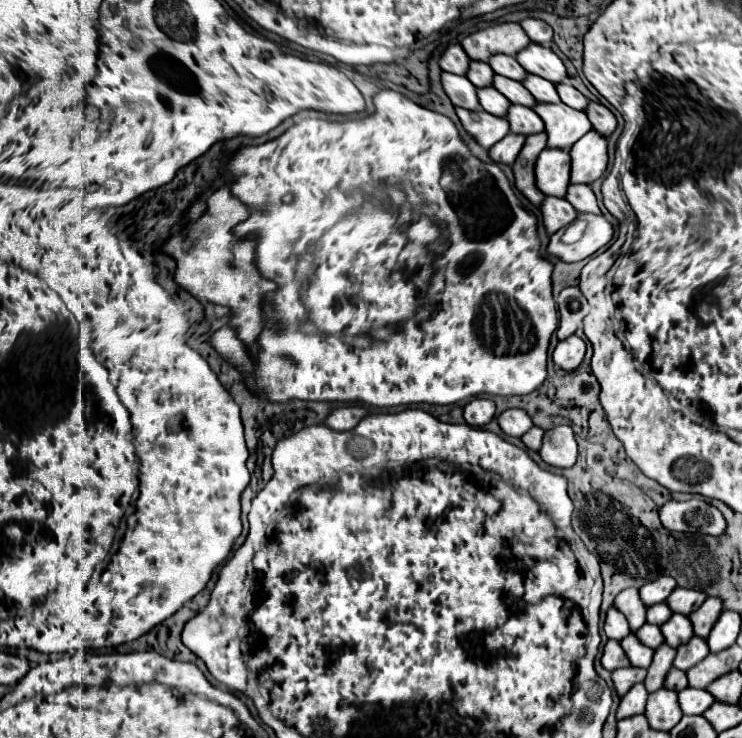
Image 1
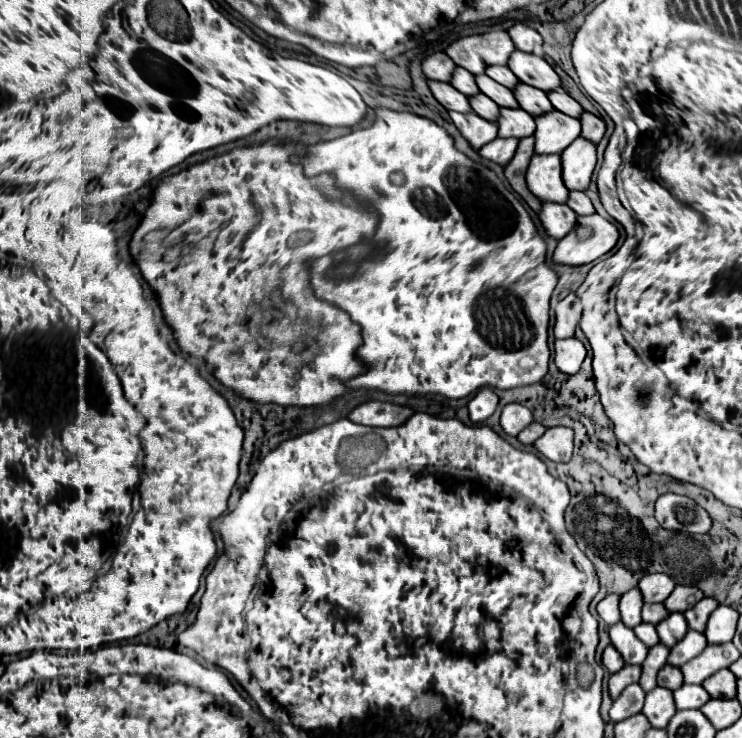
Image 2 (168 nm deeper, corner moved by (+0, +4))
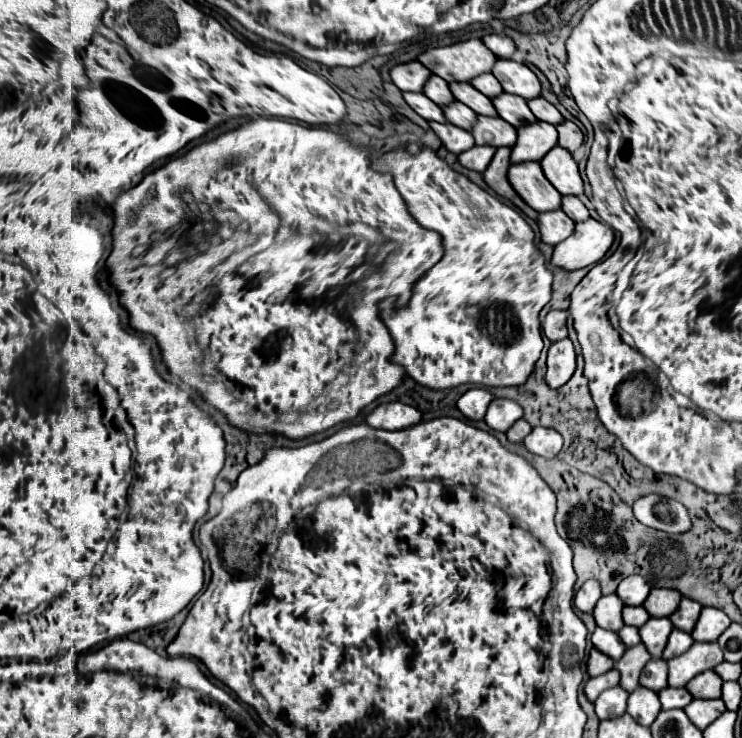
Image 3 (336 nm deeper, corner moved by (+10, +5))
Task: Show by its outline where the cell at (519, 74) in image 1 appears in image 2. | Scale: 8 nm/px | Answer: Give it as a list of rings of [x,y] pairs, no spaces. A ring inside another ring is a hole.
[[[492,66],[492,68],[486,68],[486,74],[496,80],[498,84],[514,90],[516,84],[518,84],[518,78],[512,74],[512,70],[508,70],[508,66]]]

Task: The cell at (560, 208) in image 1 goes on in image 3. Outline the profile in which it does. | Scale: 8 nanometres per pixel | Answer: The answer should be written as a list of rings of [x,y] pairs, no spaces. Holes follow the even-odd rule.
[[[560,209],[558,211],[538,213],[536,223],[540,227],[542,241],[548,243],[548,245],[556,245],[556,243],[564,241],[574,231],[574,221],[564,211],[560,211]]]

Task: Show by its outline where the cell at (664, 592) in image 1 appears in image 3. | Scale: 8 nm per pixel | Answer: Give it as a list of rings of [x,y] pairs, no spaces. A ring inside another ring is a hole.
[[[630,575],[618,585],[616,595],[624,601],[624,605],[642,605],[650,589],[652,585],[642,575]]]

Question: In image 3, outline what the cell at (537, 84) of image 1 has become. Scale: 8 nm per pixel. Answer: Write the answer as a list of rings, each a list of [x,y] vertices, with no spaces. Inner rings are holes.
[[[500,93],[498,97],[492,99],[494,107],[498,109],[498,115],[502,119],[506,119],[510,125],[514,125],[516,129],[526,125],[526,123],[534,123],[536,117],[534,113],[530,111],[526,99],[518,97],[518,95],[512,95],[512,93]]]

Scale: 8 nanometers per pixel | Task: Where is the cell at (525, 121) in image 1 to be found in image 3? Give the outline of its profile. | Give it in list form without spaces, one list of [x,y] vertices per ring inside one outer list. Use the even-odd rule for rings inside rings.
[[[486,115],[478,117],[472,135],[478,145],[492,145],[492,147],[512,147],[518,137],[514,125],[506,123],[500,117],[486,117]]]

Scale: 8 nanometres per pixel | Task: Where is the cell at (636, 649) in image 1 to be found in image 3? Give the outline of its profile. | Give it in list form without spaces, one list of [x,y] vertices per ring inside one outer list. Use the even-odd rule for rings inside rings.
[[[596,627],[594,635],[592,635],[592,643],[594,643],[594,647],[598,651],[606,653],[614,661],[618,661],[624,655],[624,651],[626,651],[626,645],[618,639],[618,633],[608,631],[608,629],[600,629],[600,627]]]

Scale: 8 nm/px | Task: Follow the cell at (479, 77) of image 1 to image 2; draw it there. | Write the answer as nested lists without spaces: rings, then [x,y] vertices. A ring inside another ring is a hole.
[[[456,68],[454,72],[452,72],[452,78],[450,78],[450,84],[452,84],[452,88],[456,88],[458,92],[464,92],[464,96],[476,96],[476,92],[478,92],[478,86],[476,86],[476,82],[474,82],[474,76],[468,72],[468,70],[464,70],[464,68]]]

